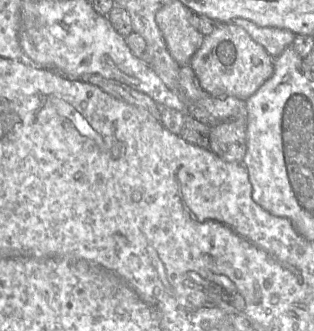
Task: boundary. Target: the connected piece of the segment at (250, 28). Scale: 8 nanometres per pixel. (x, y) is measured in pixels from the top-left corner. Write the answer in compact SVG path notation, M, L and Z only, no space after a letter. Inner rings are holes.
M235 18L231 22L243 28L273 58L278 57L286 48L290 47L296 37L296 34L289 30L276 27L259 27L247 19Z

